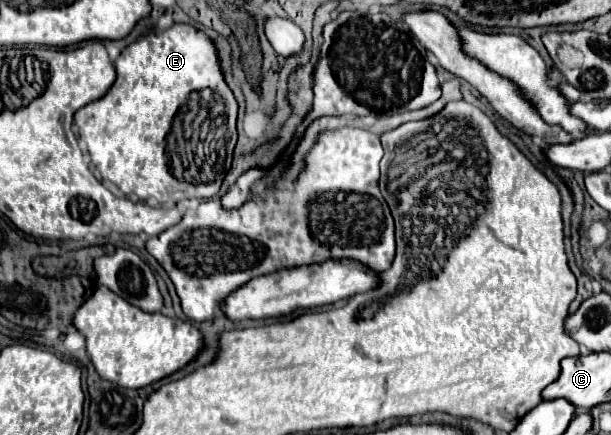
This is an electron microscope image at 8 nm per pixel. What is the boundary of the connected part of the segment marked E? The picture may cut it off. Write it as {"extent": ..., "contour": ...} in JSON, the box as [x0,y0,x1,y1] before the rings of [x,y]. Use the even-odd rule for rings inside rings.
{"extent":[74,24,237,206],"contour":[[[173,24],[161,34],[147,36],[143,40],[129,44],[115,60],[115,70],[117,70],[117,80],[113,82],[109,92],[99,100],[83,106],[74,116],[78,134],[81,136],[78,137],[78,142],[87,144],[91,164],[99,170],[101,178],[113,182],[123,194],[135,194],[141,200],[155,198],[161,206],[175,206],[183,198],[215,196],[221,188],[225,172],[219,172],[215,176],[205,174],[203,162],[191,162],[191,160],[187,162],[187,152],[185,152],[187,138],[175,134],[175,128],[179,126],[177,114],[181,106],[189,102],[189,96],[193,92],[200,92],[207,88],[217,92],[223,98],[225,122],[227,126],[235,126],[237,102],[231,88],[223,80],[223,72],[217,72],[217,50],[211,38],[191,24]]]}

